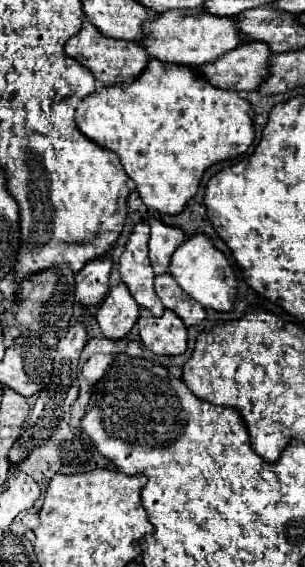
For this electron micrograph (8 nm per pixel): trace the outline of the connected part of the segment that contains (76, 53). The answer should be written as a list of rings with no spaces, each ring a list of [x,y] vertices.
[[[85,21],[83,29],[67,41],[65,55],[77,59],[85,69],[89,69],[95,75],[95,79],[101,85],[117,85],[117,83],[133,81],[133,79],[137,79],[141,69],[145,69],[147,63],[149,63],[149,57],[147,57],[145,49],[139,43],[135,43],[135,41],[117,41],[117,39],[103,37],[97,29],[91,27],[89,21]]]

